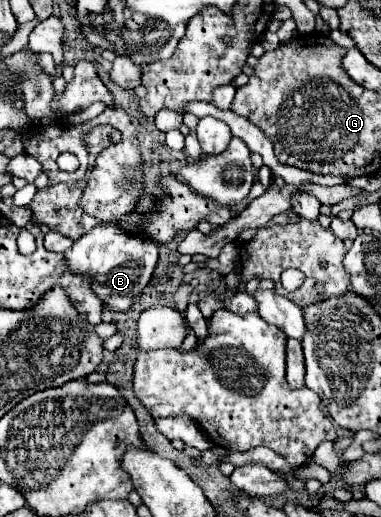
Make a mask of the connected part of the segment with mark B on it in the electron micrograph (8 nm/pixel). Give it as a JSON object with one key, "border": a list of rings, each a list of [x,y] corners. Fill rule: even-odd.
{"border":[[[103,224],[83,234],[65,252],[65,266],[77,276],[93,278],[91,290],[101,298],[103,306],[113,312],[129,312],[139,300],[139,294],[147,288],[155,266],[159,260],[159,250],[151,240],[139,240],[119,232],[111,224]]]}

